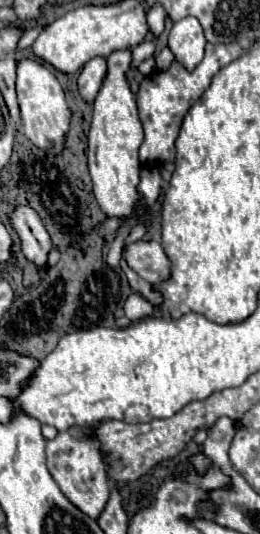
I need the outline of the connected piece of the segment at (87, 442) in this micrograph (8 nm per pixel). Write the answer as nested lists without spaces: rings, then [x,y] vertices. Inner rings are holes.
[[[90,426],[70,428],[68,432],[60,432],[54,440],[50,440],[46,444],[46,464],[64,496],[90,518],[98,518],[108,502],[110,484],[106,478],[106,464],[102,460],[100,444],[88,434],[88,430]]]

